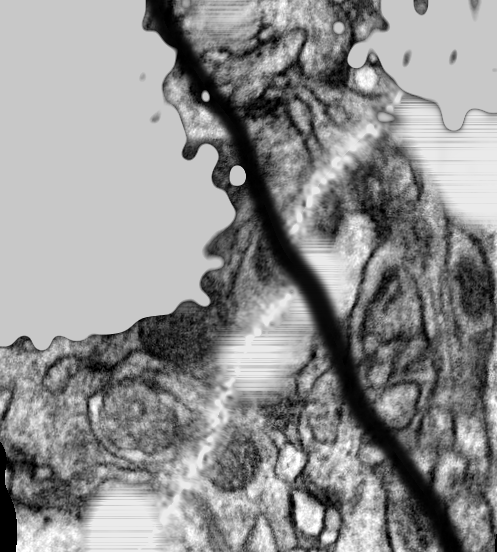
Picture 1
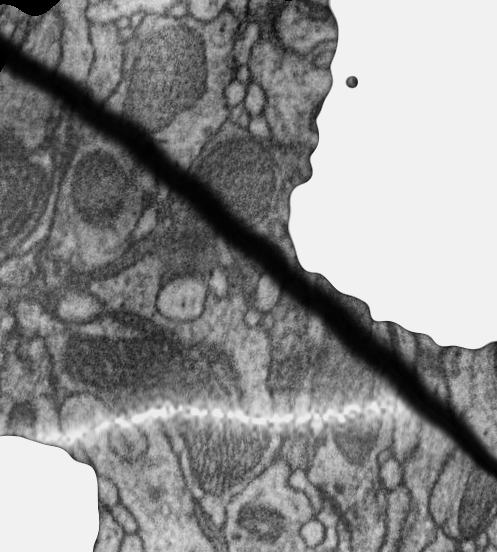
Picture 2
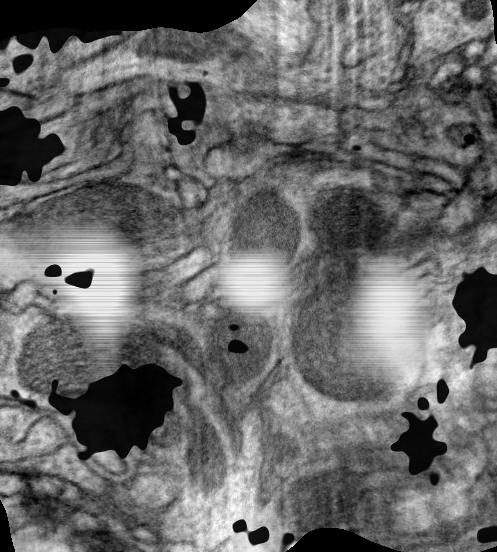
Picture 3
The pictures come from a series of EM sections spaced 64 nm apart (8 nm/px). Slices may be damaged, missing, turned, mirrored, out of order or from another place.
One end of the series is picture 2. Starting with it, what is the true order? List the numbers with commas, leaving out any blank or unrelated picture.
2, 3, 1

